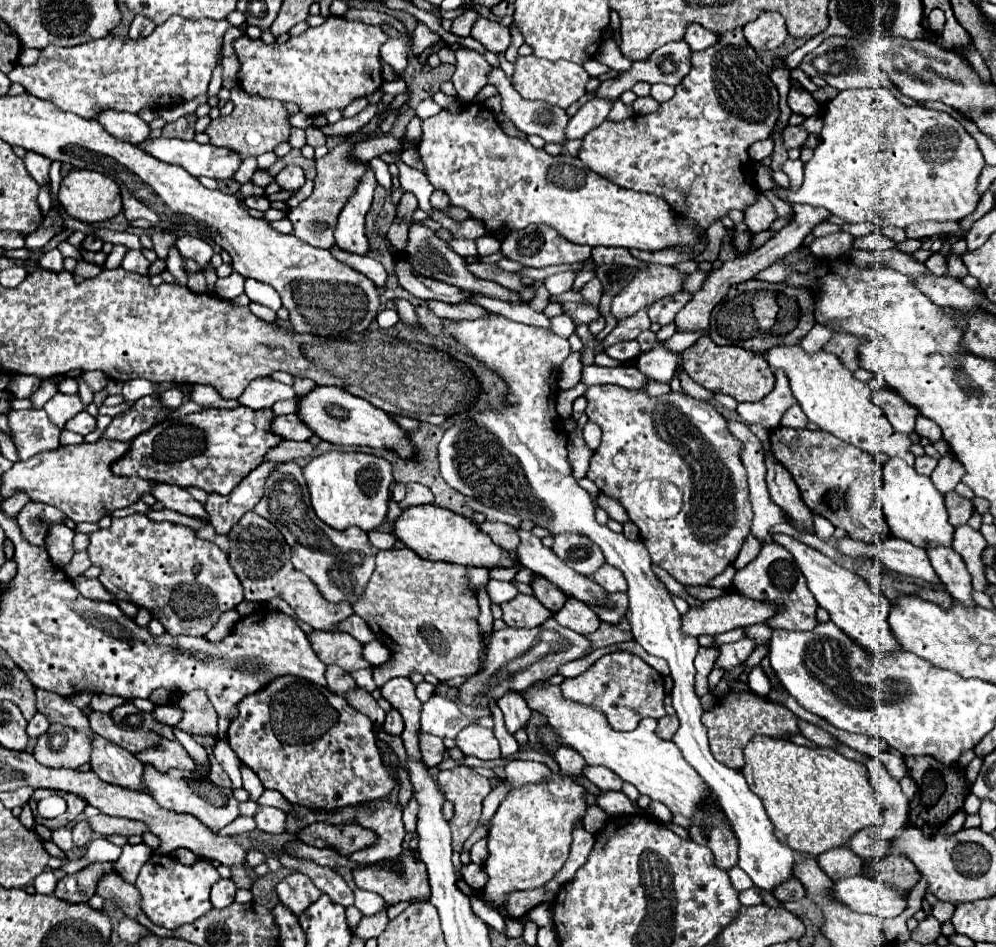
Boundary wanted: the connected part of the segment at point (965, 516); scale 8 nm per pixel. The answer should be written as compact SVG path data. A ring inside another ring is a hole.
M950 492L944 496L946 498L946 508L948 508L948 516L950 516L950 524L954 528L968 524L970 516L972 516L972 502L958 496L956 492Z

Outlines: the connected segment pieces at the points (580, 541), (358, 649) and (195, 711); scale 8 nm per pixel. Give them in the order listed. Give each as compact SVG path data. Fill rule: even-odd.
M562 534L554 538L552 552L578 574L592 576L602 564L604 556L598 546L580 534Z
M312 632L308 634L314 652L326 666L338 666L344 672L370 668L362 658L362 644L346 632Z
M194 690L180 696L176 706L182 708L182 720L174 728L190 734L200 746L212 748L218 742L218 714L208 696Z

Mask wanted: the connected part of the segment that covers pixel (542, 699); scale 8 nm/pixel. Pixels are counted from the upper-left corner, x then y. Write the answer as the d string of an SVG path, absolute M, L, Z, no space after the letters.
M532 686L524 692L524 698L532 710L538 710L546 716L564 746L574 748L586 758L586 764L610 768L624 782L634 784L640 794L666 804L672 814L692 818L694 812L700 812L706 806L718 806L714 792L708 784L704 784L702 776L698 776L698 772L694 772L694 768L684 760L680 748L672 740L662 740L656 736L656 720L644 718L640 720L636 730L616 732L600 710L564 700L560 686Z

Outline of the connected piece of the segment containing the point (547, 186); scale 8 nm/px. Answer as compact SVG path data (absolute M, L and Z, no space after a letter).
M480 102L464 104L454 114L450 110L440 110L436 116L430 116L422 122L422 130L424 134L418 144L418 154L430 184L436 190L446 192L452 206L460 206L470 214L470 218L480 220L490 234L514 232L530 224L546 224L574 244L622 246L628 250L638 248L650 252L694 244L702 238L694 232L694 224L690 220L680 220L662 198L624 190L602 176L594 176L594 172L590 172L576 156L550 156L544 148L534 148L528 140L508 136L498 126L496 116Z

